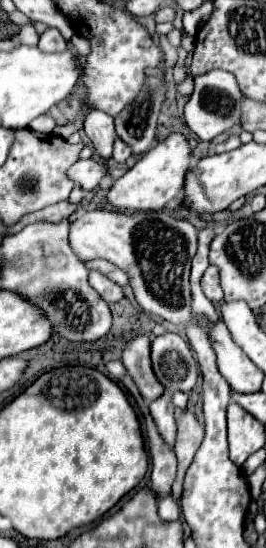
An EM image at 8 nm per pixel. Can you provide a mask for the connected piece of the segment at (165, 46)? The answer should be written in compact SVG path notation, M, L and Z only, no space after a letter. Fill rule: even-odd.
M161 35L161 37L159 37L159 45L161 45L163 53L165 53L165 61L163 61L163 67L167 69L167 67L175 65L175 61L177 61L177 49L175 49L175 47L169 43L167 35Z

